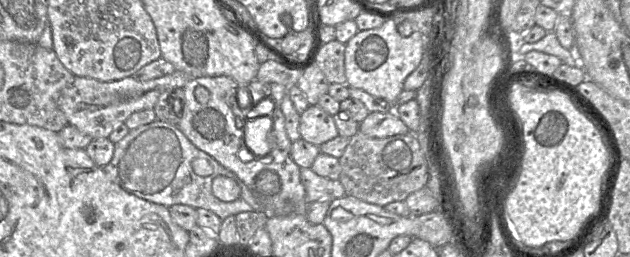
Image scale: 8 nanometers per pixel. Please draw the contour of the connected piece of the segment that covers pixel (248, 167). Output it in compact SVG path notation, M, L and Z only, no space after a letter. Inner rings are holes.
M205 76L189 80L183 87L184 108L182 117L177 127L191 141L191 143L213 157L220 165L233 172L250 190L253 197L261 205L261 211L270 216L285 216L290 214L306 214L307 202L305 188L300 178L300 167L291 157L291 144L286 129L285 118L281 110L281 102L287 88L278 83L261 82L252 80L248 86L241 86L237 81L228 76ZM203 86L209 92L209 100L201 103L197 100L195 89ZM262 98L269 98L274 103L272 116L271 151L263 157L258 157L250 151L244 141L244 126L247 122L247 113Z

